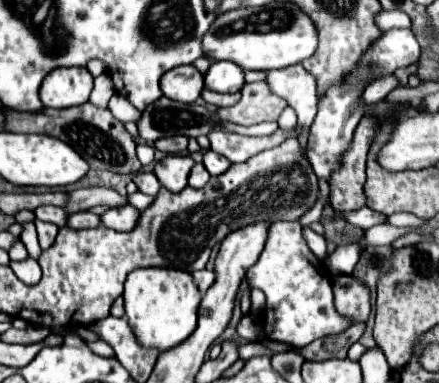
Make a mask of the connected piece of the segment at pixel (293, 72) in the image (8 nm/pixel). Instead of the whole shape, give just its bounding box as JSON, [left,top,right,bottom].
[266,64,318,158]

